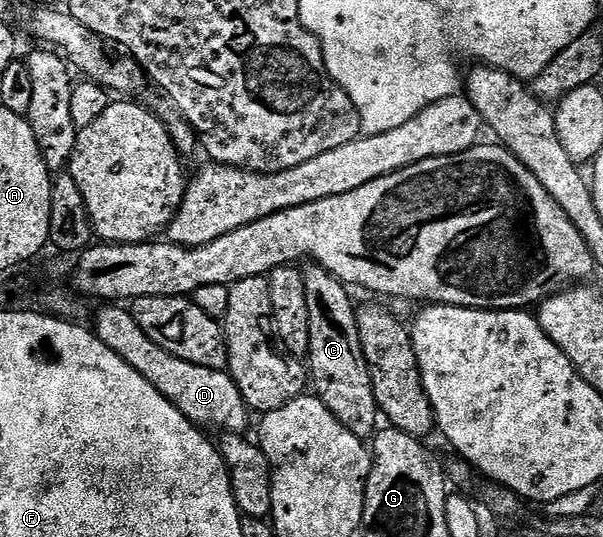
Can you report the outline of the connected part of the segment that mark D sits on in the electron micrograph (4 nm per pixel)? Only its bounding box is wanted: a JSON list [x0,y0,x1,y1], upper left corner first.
[92,303,250,433]

